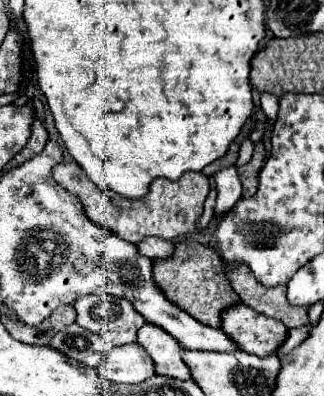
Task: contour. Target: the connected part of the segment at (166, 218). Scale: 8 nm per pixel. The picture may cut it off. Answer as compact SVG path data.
M66 161L66 163L56 165L54 179L66 191L80 197L90 221L110 229L112 233L116 233L118 237L122 237L134 245L146 237L178 239L178 237L184 237L186 233L192 233L196 229L196 219L202 215L204 199L210 191L210 183L202 173L184 173L178 181L168 181L168 179L158 177L152 181L150 191L144 197L126 199L114 191L98 189L96 183L92 183L84 175L82 167L78 167L78 163L74 163L74 161Z

